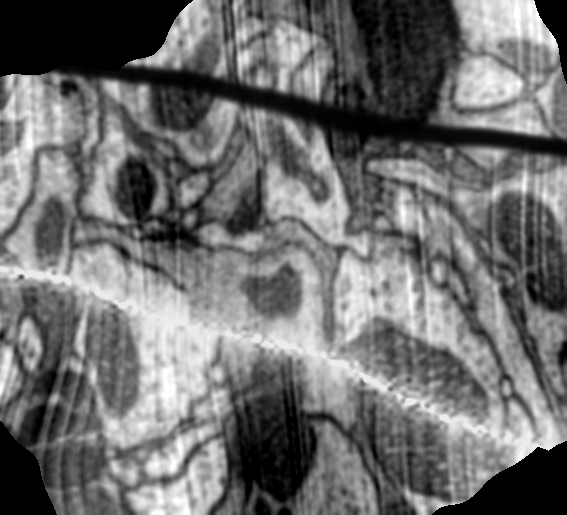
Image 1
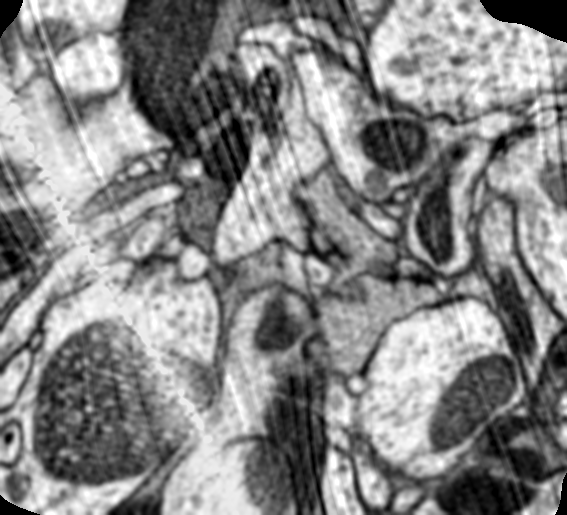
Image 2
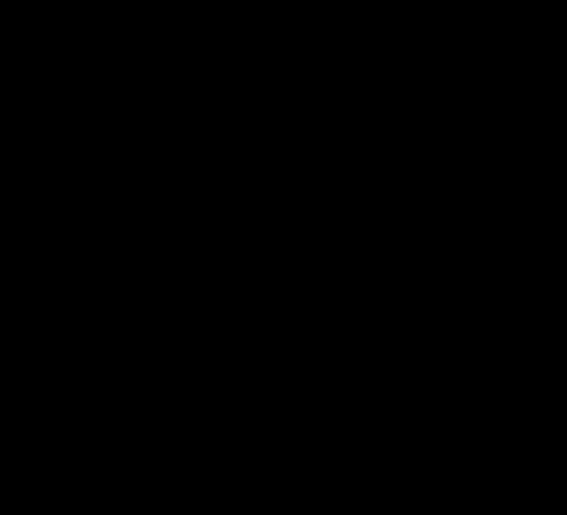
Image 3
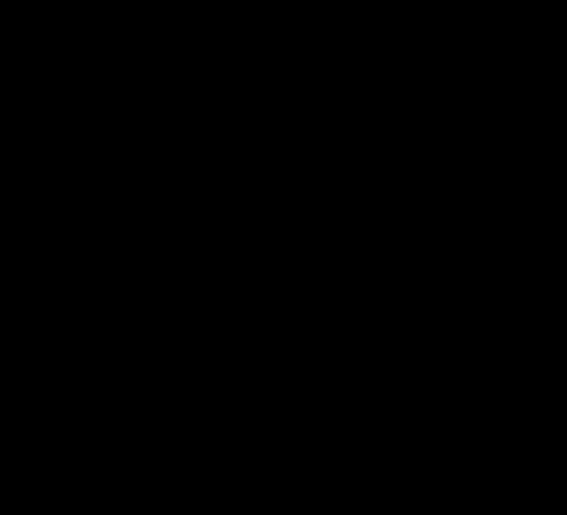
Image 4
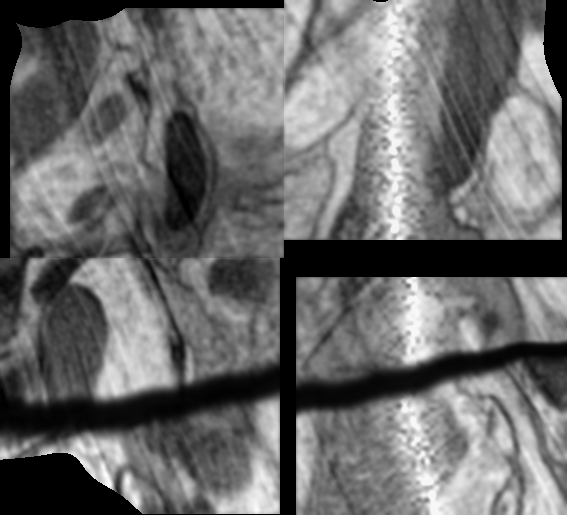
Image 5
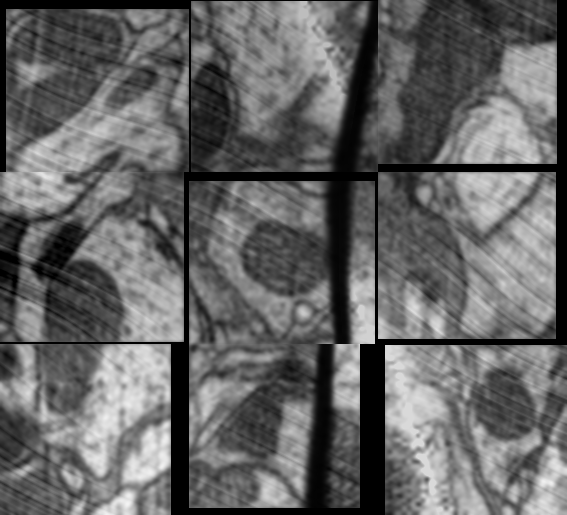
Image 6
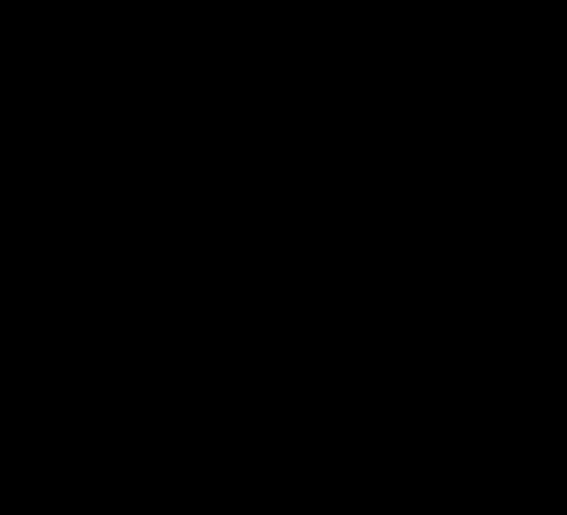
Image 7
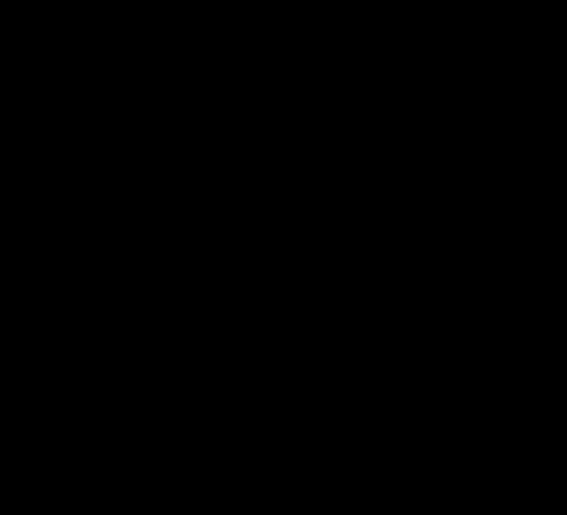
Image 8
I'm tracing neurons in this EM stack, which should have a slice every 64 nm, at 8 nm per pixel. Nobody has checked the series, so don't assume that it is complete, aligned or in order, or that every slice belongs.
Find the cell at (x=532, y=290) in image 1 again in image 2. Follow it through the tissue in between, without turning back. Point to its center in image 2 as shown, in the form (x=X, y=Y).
(x=21, y=220)

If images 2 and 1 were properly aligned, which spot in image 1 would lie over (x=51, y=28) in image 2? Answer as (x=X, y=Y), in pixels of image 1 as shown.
(x=535, y=56)

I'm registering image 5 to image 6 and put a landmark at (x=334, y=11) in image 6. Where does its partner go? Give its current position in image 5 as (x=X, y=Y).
(x=338, y=30)

